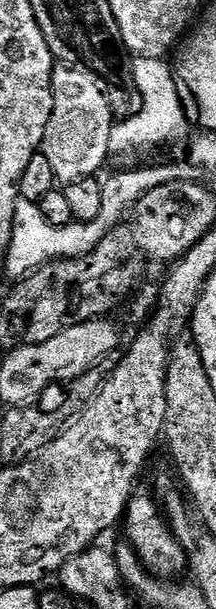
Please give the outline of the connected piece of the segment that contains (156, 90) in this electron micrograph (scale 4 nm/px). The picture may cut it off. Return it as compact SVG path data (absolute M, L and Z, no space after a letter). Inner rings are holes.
M133 56L132 70L134 83L138 83L138 91L142 95L142 111L138 111L138 115L133 117L125 117L114 125L109 147L115 156L128 155L135 149L148 149L151 145L164 145L167 141L182 136L188 129L189 114L184 100L180 98L173 66L163 57Z

